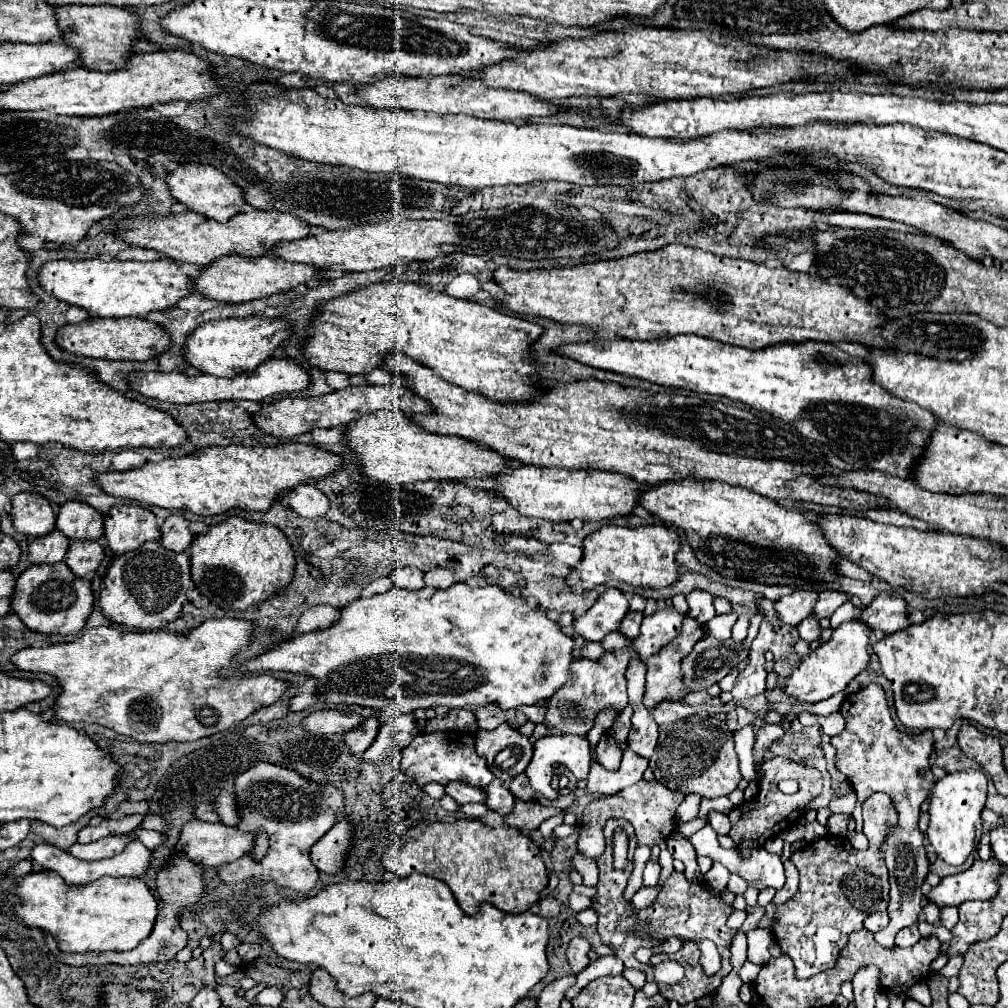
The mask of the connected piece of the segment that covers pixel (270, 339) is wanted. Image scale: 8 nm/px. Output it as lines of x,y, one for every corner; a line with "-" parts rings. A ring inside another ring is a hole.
242,317
242,319
220,319
220,321
208,321
204,325
198,325
184,341
182,357
184,361
208,375
216,377
236,377
240,373
252,371
262,361
270,357
270,353
288,339
288,325
284,319
276,317

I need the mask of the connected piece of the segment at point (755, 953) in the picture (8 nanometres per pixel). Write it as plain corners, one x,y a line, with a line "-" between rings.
750,929
748,937
748,961
764,965
770,959
768,947
774,943
774,933
770,929

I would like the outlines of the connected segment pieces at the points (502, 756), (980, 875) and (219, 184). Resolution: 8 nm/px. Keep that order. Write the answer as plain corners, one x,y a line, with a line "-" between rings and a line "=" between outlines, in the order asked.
508,723
498,725
498,727
492,729
492,731
480,729
480,731
476,733
476,751
486,757
490,771
492,771
498,779
502,779
504,783
510,781
510,779
514,779
516,775
520,775
520,773
528,767
528,763
532,761
532,743
530,743
530,739
524,737
518,729
510,727
=
980,857
974,859
972,867
958,873
944,877
938,887
932,887
928,893
928,899
938,903
938,907
954,905
968,899
990,899
996,897
1000,891
998,877
1004,873
1004,865
996,861
996,857
990,857
988,861
982,861
=
202,163
178,165
174,171
168,173
166,183
168,183
172,197
178,203
186,205
194,213
200,213
200,215
216,219
216,221
228,221
244,205
244,197
242,197
240,189
236,189
236,185
232,181
228,181
228,177
224,177
224,173
220,173
212,165
202,165

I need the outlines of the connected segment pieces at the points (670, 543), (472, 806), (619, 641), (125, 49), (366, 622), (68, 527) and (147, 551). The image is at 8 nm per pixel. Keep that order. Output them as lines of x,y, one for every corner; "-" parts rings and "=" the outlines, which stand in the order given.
604,525
590,533
582,545
582,559
570,569
566,583
578,591
590,591
596,585
610,585
610,581
628,581
634,587
666,587
678,579
676,551
680,537
674,529
664,525
642,525
642,527
618,527
=
468,803
468,805
462,805
462,813
468,817
484,817
490,813
490,809
484,803
=
620,631
608,633
608,637
604,637
602,645
604,645
606,651
624,651
624,649
630,649
630,653
632,653
632,639
624,637
=
64,5
56,7
56,21
60,23
58,29
62,31
62,39
66,45
72,45
80,57
80,67
92,71
114,71
124,65
126,57
132,53
130,47
138,41
138,17
136,13
128,13
122,7
114,5
98,5
98,7
84,7
84,5
=
454,583
450,589
434,589
434,587
422,587
418,591
412,589
402,589
402,587
392,587
390,591
382,593
382,595
372,595
372,597
360,597
354,603
350,603
342,615
340,621
336,625
332,625
326,631
314,631
314,633
304,633
304,635
296,635
290,641
284,641
280,645
276,645
274,649
270,649
268,653
262,653
250,661
246,661
240,671
290,671
290,673
306,673
310,677
316,677
320,681
318,685
318,693
324,697
324,701
328,703
346,703
346,705
362,705
362,707
372,707
376,711
386,709
390,705
394,705
396,701
404,701
408,699
408,705
412,703
412,709
428,709
428,707
438,707
444,705
448,709
454,707
470,707
476,709
480,705
488,705
488,703
498,703
502,709
510,709
510,707
520,707
520,705
540,705
546,703
546,699
552,697
552,693
556,693
556,689
564,687
568,681
574,679
574,673
570,671
572,663
576,661
572,651
574,651
574,641
572,637
568,637
558,621
552,621
546,611
542,607
530,609
526,613
520,613
518,609
526,607
526,599
524,597
514,597
508,591
504,591
498,585
486,585
486,587
476,587
472,589
466,583
=
68,501
60,507
56,529
68,539
100,539
102,537
102,515
80,501
=
158,541
144,543
138,551
128,551
112,561
102,583
102,613
128,629
152,631
174,621
186,603
186,591
192,589
188,553
164,549

